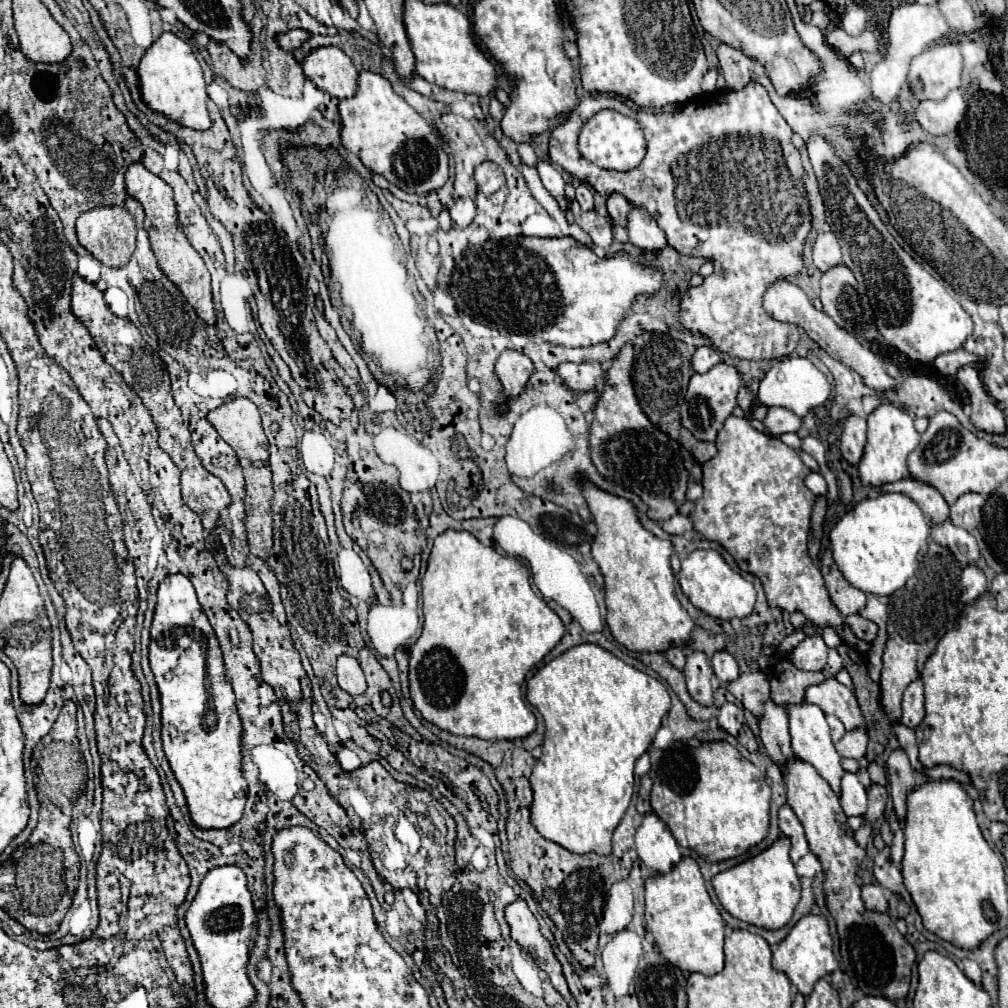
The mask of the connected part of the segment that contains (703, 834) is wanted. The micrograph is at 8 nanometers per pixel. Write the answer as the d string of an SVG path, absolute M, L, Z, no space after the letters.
M704 742L698 748L686 748L676 754L664 754L656 770L650 802L652 810L670 828L676 842L684 848L698 852L706 862L722 862L746 854L760 844L770 826L770 798L772 790L762 774L750 760L746 760L728 742Z

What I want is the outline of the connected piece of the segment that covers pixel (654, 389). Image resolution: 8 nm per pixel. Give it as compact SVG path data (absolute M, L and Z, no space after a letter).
M644 332L632 340L634 344L634 366L632 366L632 382L636 390L636 398L640 402L642 412L656 424L664 434L672 436L676 442L680 442L696 462L704 464L716 454L716 446L710 442L696 440L682 424L680 424L680 402L684 400L684 392L688 388L690 378L694 376L694 368L690 364L692 352L696 346L688 346L680 340L676 340L670 334L656 334L656 332Z

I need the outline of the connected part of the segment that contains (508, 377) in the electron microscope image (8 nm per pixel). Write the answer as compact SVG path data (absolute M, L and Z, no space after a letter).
M506 350L496 362L496 374L504 386L506 396L518 396L524 390L532 372L532 362L524 354L514 350Z

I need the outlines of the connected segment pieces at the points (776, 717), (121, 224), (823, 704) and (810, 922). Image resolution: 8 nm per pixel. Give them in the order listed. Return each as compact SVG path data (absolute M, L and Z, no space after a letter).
M766 702L764 716L760 718L760 738L766 746L768 756L774 760L778 768L784 768L784 760L792 756L792 746L790 746L790 734L788 734L788 714L784 708Z
M102 206L84 212L76 220L76 234L78 234L78 242L106 266L124 266L134 252L134 242L136 242L134 218L128 212L124 212L120 206L118 208Z
M826 678L822 684L810 686L806 690L806 702L816 704L824 714L832 714L842 720L848 732L864 728L864 716L858 708L854 692L842 686L836 678Z
M802 916L790 934L776 946L772 954L772 968L776 972L784 972L802 996L808 996L820 978L832 974L838 968L838 962L832 952L832 936L828 932L828 922L824 916Z

